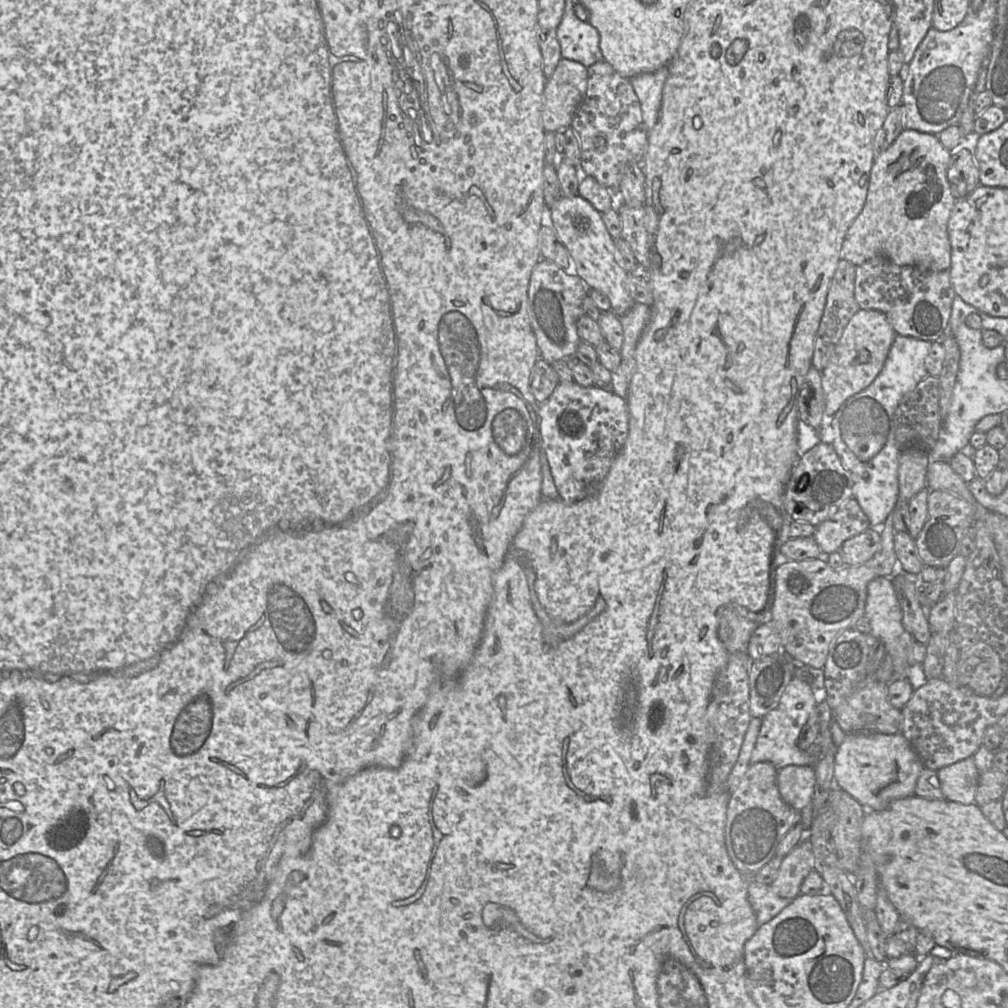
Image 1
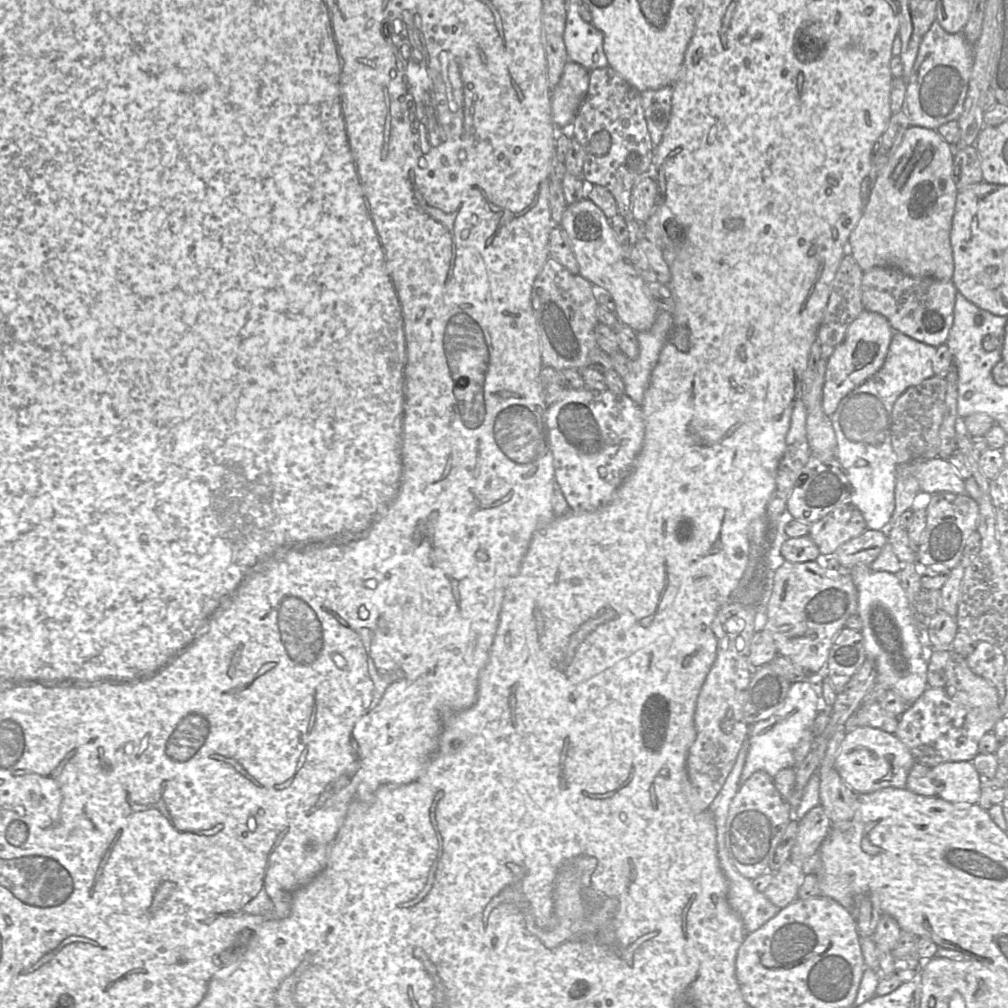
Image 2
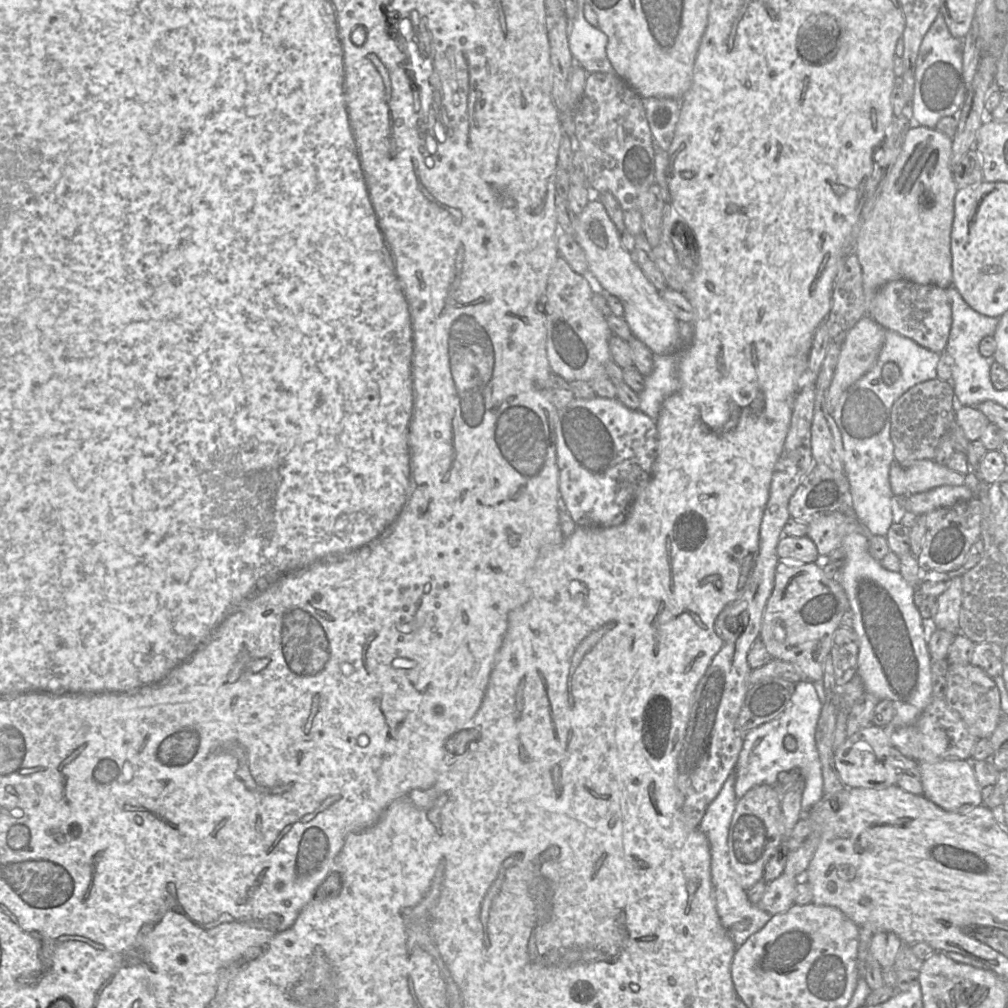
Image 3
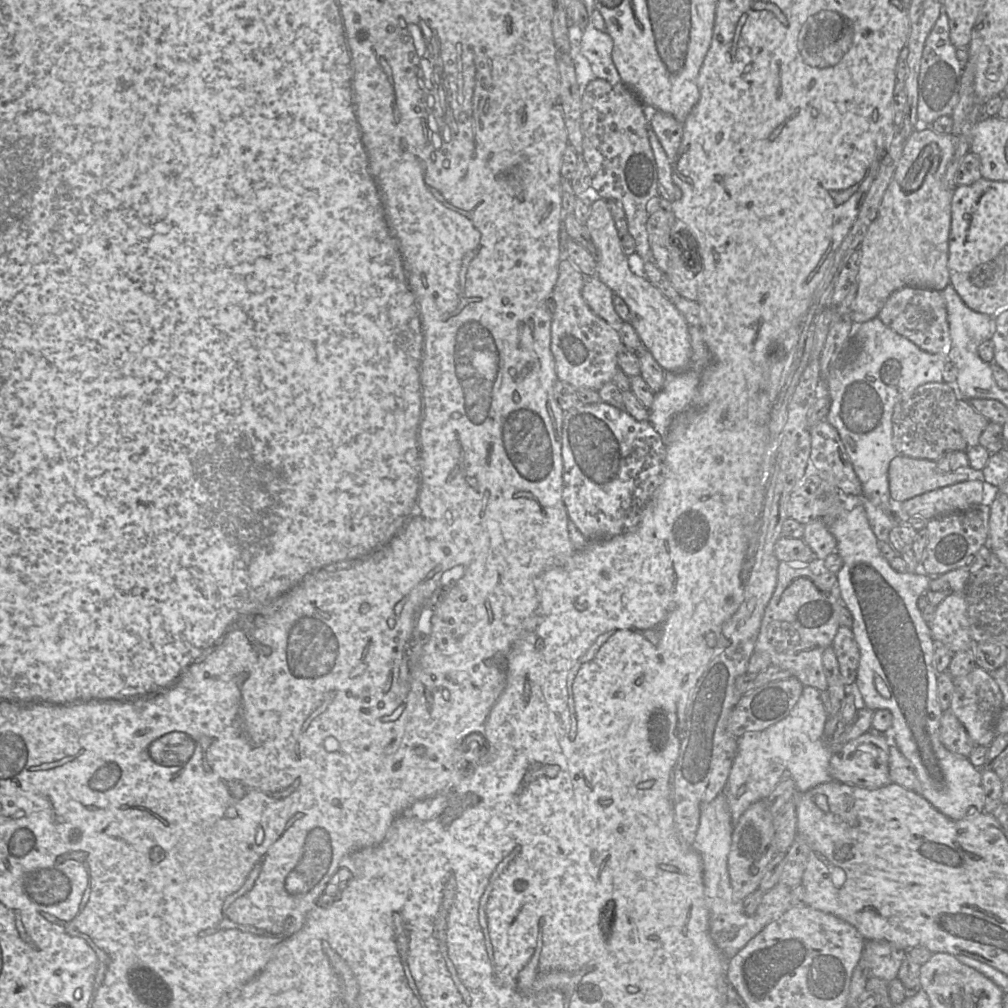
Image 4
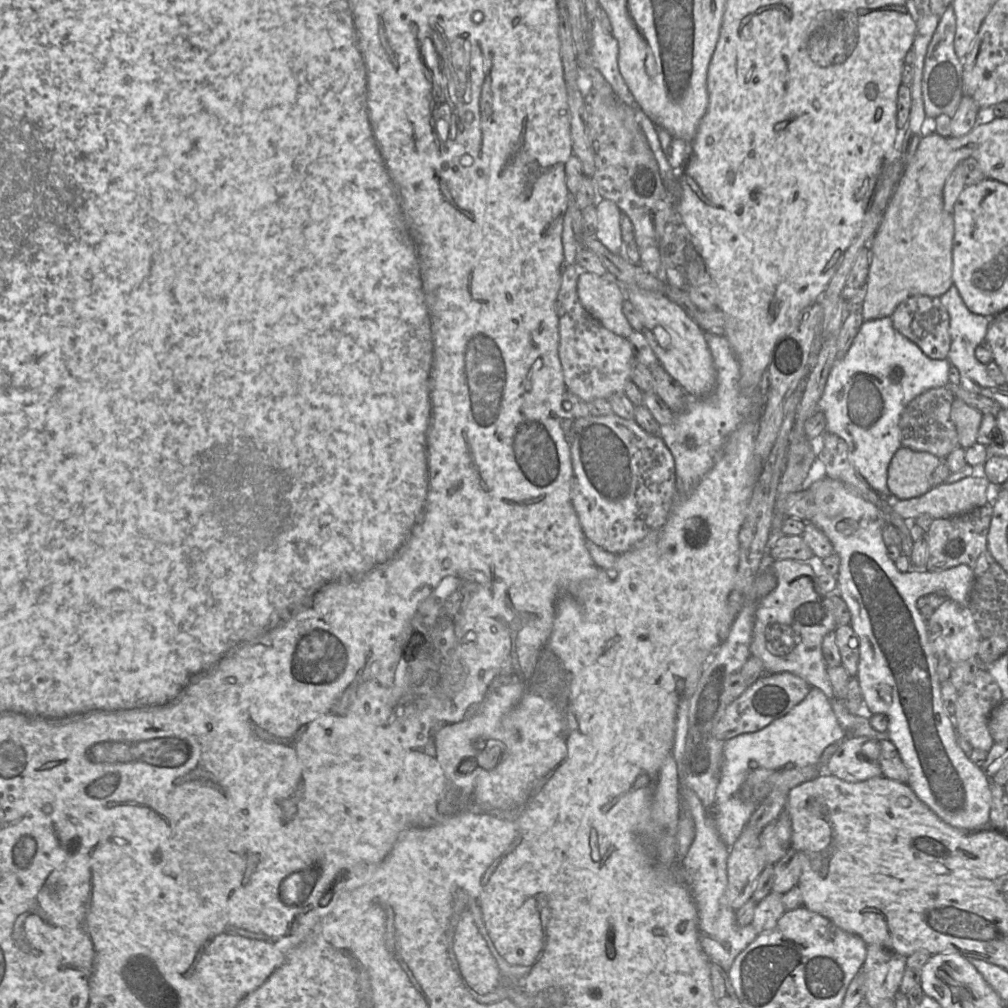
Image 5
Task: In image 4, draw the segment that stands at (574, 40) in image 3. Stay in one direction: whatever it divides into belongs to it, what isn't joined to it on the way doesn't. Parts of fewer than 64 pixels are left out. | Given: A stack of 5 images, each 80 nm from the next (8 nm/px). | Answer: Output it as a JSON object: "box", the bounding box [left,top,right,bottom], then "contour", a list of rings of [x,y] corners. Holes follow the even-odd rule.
{"box":[579,18,623,85],"contour":[[[590,18],[582,31],[579,46],[597,78],[611,85],[623,84],[613,61],[614,41],[607,32],[598,30]]]}

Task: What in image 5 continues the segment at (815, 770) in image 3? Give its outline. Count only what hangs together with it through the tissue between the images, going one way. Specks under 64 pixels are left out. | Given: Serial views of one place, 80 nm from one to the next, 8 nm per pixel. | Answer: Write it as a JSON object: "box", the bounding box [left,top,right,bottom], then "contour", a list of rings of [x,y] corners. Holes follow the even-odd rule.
{"box":[712,686,847,848],"contour":[[[811,686],[807,696],[784,716],[761,730],[740,734],[724,741],[723,764],[712,808],[715,826],[723,842],[729,848],[734,845],[759,805],[744,803],[738,797],[738,790],[752,768],[758,766],[778,770],[787,763],[793,763],[796,767],[817,764],[827,747],[840,743],[846,736],[847,733],[839,724],[830,699],[819,688]]]}

